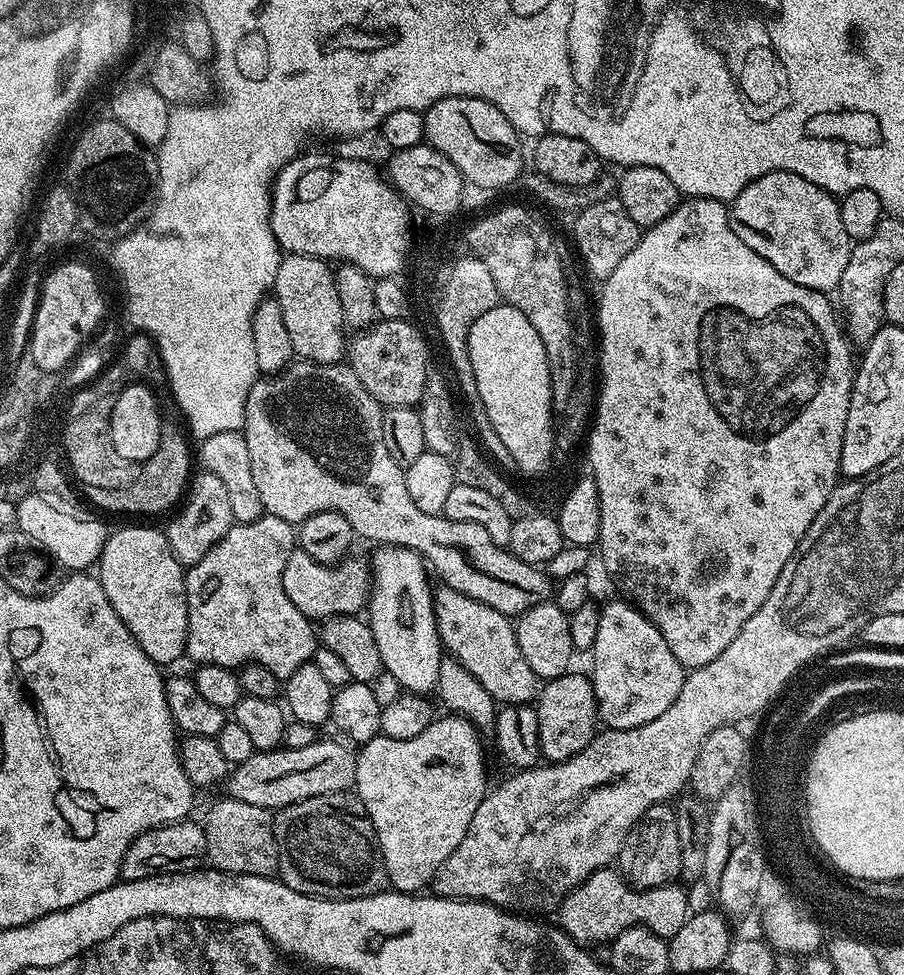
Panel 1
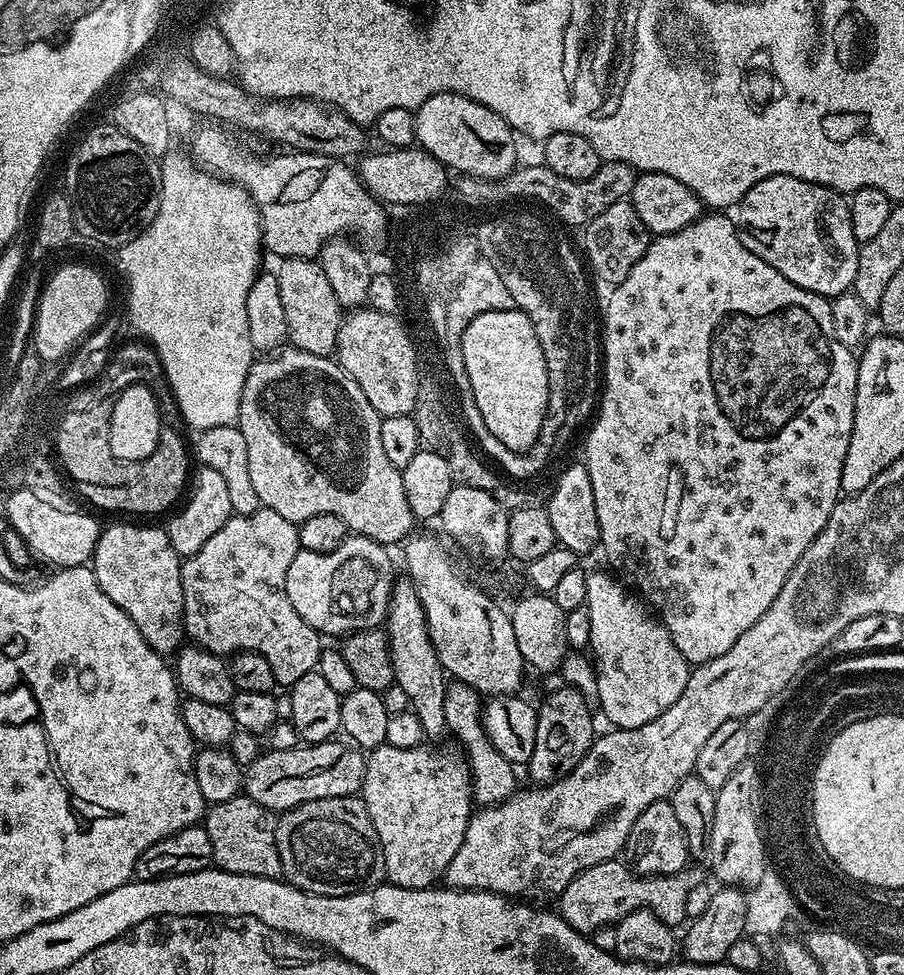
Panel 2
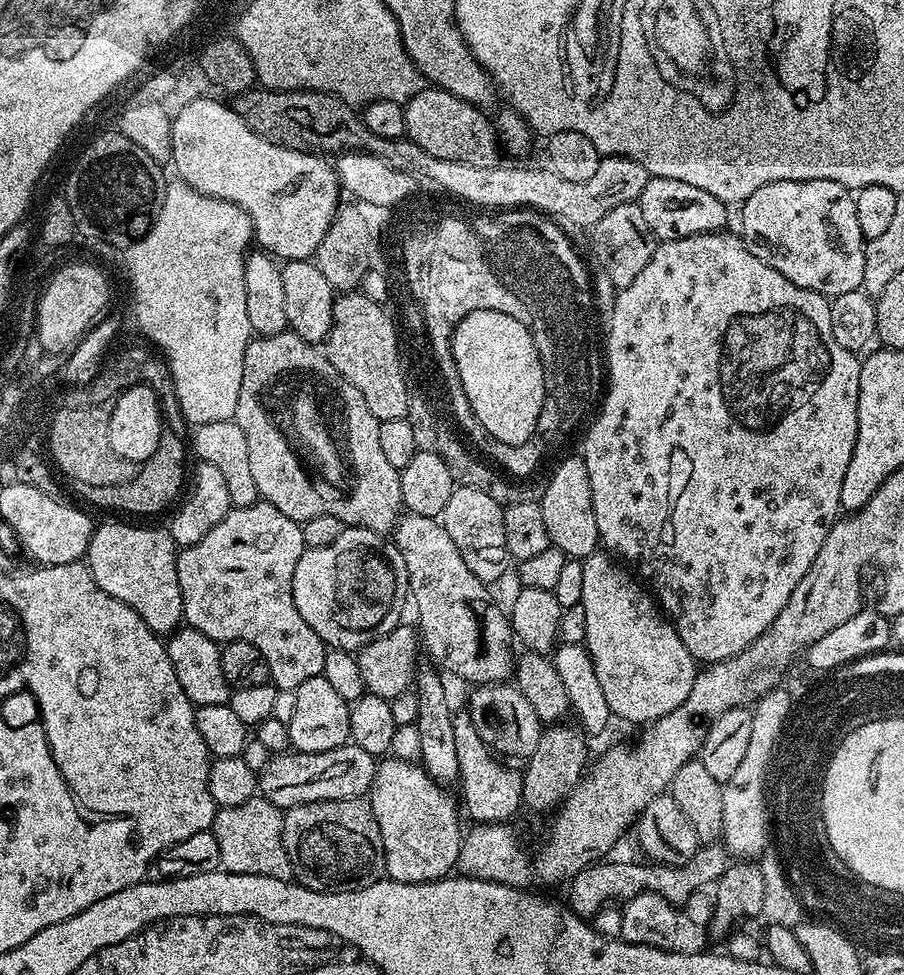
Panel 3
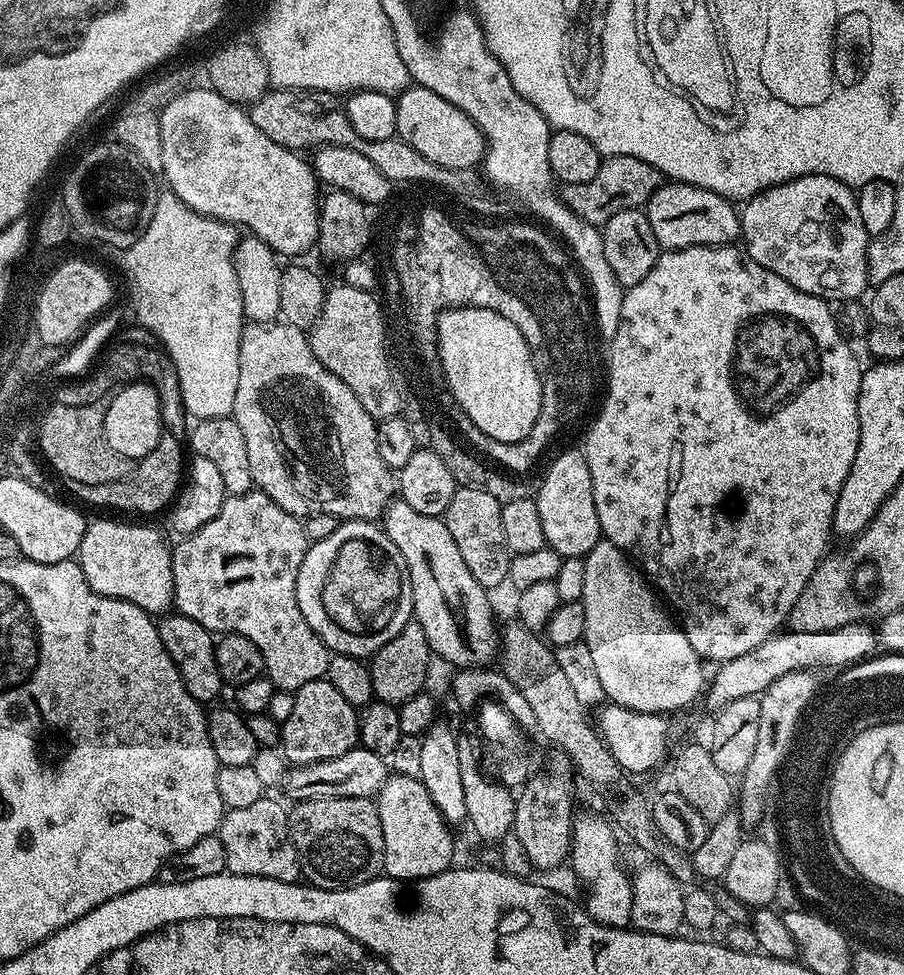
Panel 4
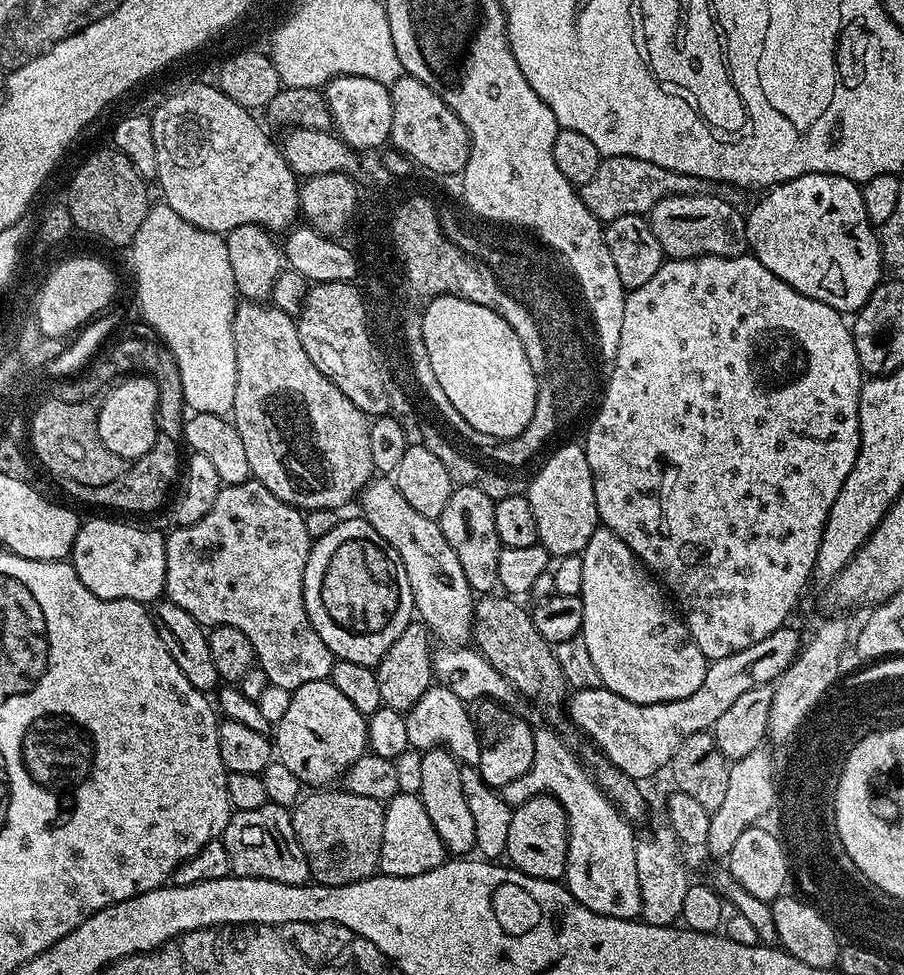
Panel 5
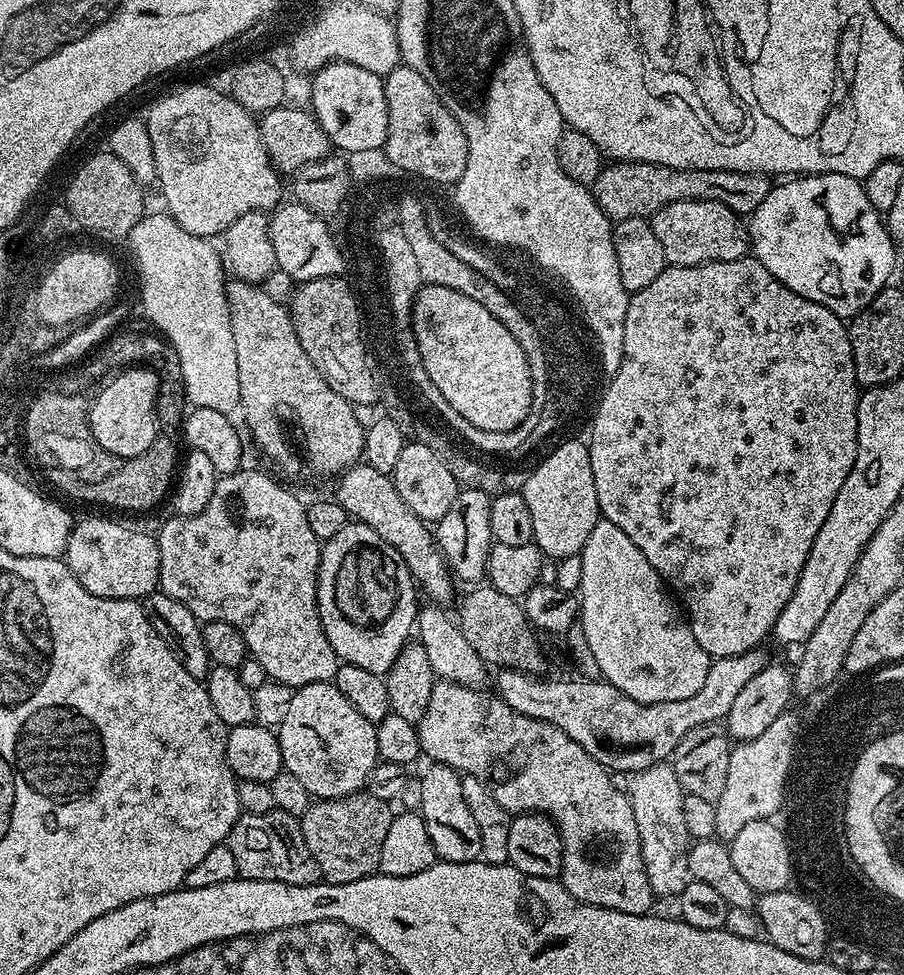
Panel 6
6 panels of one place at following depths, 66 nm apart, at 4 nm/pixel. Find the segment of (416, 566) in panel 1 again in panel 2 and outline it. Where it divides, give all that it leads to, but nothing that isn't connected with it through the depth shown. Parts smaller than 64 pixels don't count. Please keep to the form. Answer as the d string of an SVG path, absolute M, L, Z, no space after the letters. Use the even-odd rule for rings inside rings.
M407 578L397 579L390 593L386 631L388 644L392 647L392 661L396 674L395 684L402 686L411 711L415 712L418 720L422 722L425 737L445 735L447 720L443 702L446 701L450 684L446 679L444 667L438 662L436 651L430 642L426 614L422 610L422 602L418 598L416 587Z

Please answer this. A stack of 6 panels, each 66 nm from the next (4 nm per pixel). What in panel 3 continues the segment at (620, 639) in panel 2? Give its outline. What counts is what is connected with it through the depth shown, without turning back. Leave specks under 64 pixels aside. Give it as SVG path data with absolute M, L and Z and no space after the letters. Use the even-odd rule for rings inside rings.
M597 550L591 556L583 557L580 604L586 610L584 644L593 660L594 671L606 696L606 705L609 706L611 715L616 720L629 720L632 724L647 726L686 702L686 694L690 694L694 686L698 661L692 657L690 650L686 650L682 638L676 633L676 625L658 607L649 589L639 579L631 575L628 577L623 570L625 571L604 550Z

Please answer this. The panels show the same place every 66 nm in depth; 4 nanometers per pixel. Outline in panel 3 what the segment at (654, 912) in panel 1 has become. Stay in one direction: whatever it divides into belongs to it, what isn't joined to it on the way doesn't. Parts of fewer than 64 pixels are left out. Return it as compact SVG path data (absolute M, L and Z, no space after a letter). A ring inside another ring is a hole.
M723 843L703 845L684 864L657 864L643 862L644 864L631 864L628 860L616 860L613 864L593 862L587 868L567 881L568 897L566 903L574 914L590 918L600 908L605 907L617 896L620 902L634 898L642 892L653 892L666 902L683 906L690 894L707 889L715 885L721 874L728 868L730 857ZM708 884L708 885L707 885Z

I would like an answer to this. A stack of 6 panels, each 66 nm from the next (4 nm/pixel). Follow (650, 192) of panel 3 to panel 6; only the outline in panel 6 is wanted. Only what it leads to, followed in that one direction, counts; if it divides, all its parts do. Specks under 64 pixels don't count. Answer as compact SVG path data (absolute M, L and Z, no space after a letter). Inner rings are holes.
M670 202L670 206L662 206L652 215L650 223L654 238L662 245L665 261L678 268L715 260L743 260L750 252L745 221L734 210L722 206L722 202Z

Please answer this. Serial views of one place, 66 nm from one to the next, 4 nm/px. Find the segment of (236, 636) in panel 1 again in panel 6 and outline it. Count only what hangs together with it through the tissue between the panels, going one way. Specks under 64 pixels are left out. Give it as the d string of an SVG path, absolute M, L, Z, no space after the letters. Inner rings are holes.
M241 467L239 472L231 472L217 479L214 495L211 496L210 502L206 502L206 510L202 510L202 514L169 515L167 517L168 521L161 526L156 536L160 559L159 591L170 594L170 598L175 598L177 602L182 602L182 606L186 606L186 610L190 610L190 614L194 614L196 620L201 622L217 620L234 626L245 640L251 659L262 662L262 670L266 670L269 681L277 680L278 683L285 684L288 690L295 690L307 684L327 684L335 681L338 661L334 654L334 646L330 646L330 638L326 638L326 630L322 630L322 622L316 605L316 575L322 542L311 532L309 524L306 523L305 501L300 501L290 489L283 488L283 486L288 486L281 483L275 475L267 476L264 472L255 472L254 469L248 467Z

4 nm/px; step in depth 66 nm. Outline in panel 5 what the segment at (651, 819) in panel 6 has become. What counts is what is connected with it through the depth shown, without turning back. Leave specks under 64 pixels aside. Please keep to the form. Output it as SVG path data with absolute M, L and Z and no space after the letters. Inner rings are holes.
M667 823L652 828L649 832L640 832L636 842L636 861L638 862L638 886L642 890L642 910L639 919L654 926L675 925L682 914L682 902L686 899L686 890L690 883L688 872L684 869L684 860L680 857L682 845L676 838L676 831Z

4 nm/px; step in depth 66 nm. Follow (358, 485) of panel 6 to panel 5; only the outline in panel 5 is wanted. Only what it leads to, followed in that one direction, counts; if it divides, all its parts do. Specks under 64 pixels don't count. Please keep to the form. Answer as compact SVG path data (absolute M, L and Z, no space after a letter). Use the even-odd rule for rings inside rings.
M392 478L372 479L360 493L359 504L364 511L361 512L363 519L398 550L398 558L402 558L402 566L406 566L406 578L410 578L412 603L429 633L448 646L467 645L473 639L477 601L470 582L466 582L458 554L454 554L454 546L450 546L446 534L442 534L439 519L418 514L418 510L402 498L402 490L398 490Z

